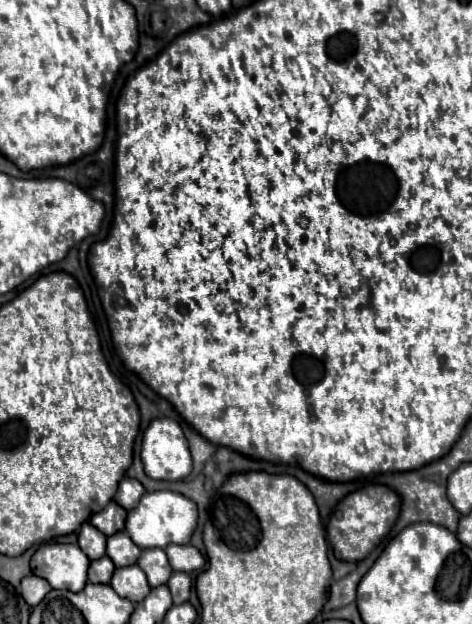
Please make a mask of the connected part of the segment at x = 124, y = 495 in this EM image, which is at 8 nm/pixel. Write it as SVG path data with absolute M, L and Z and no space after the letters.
M125 477L119 483L119 491L115 495L115 503L121 505L125 511L131 511L137 505L137 499L141 499L143 493L145 493L145 489L141 487L141 483L137 483L137 479Z

